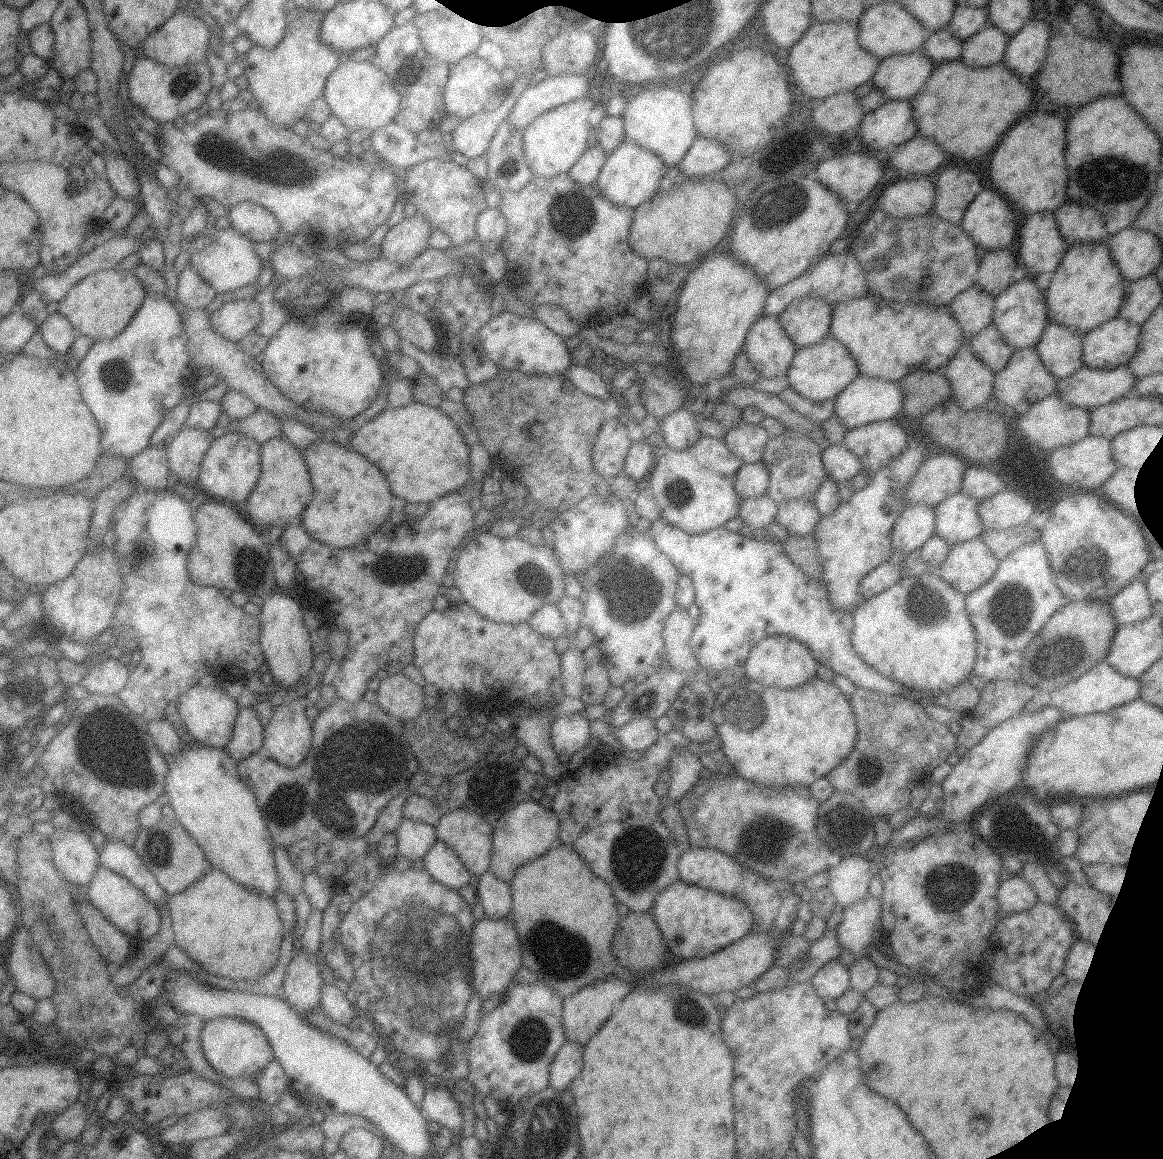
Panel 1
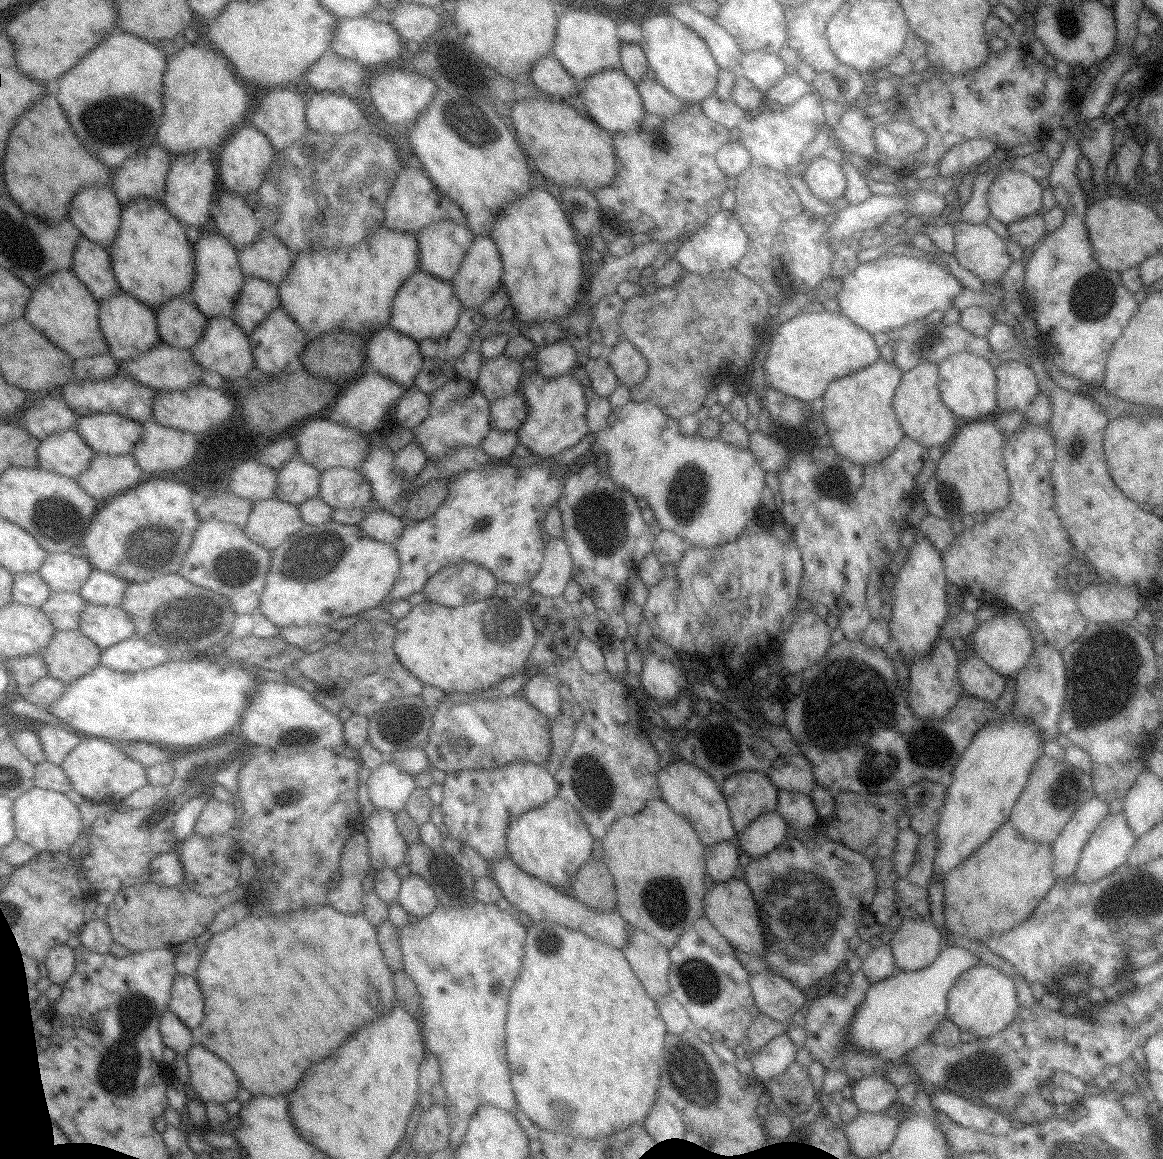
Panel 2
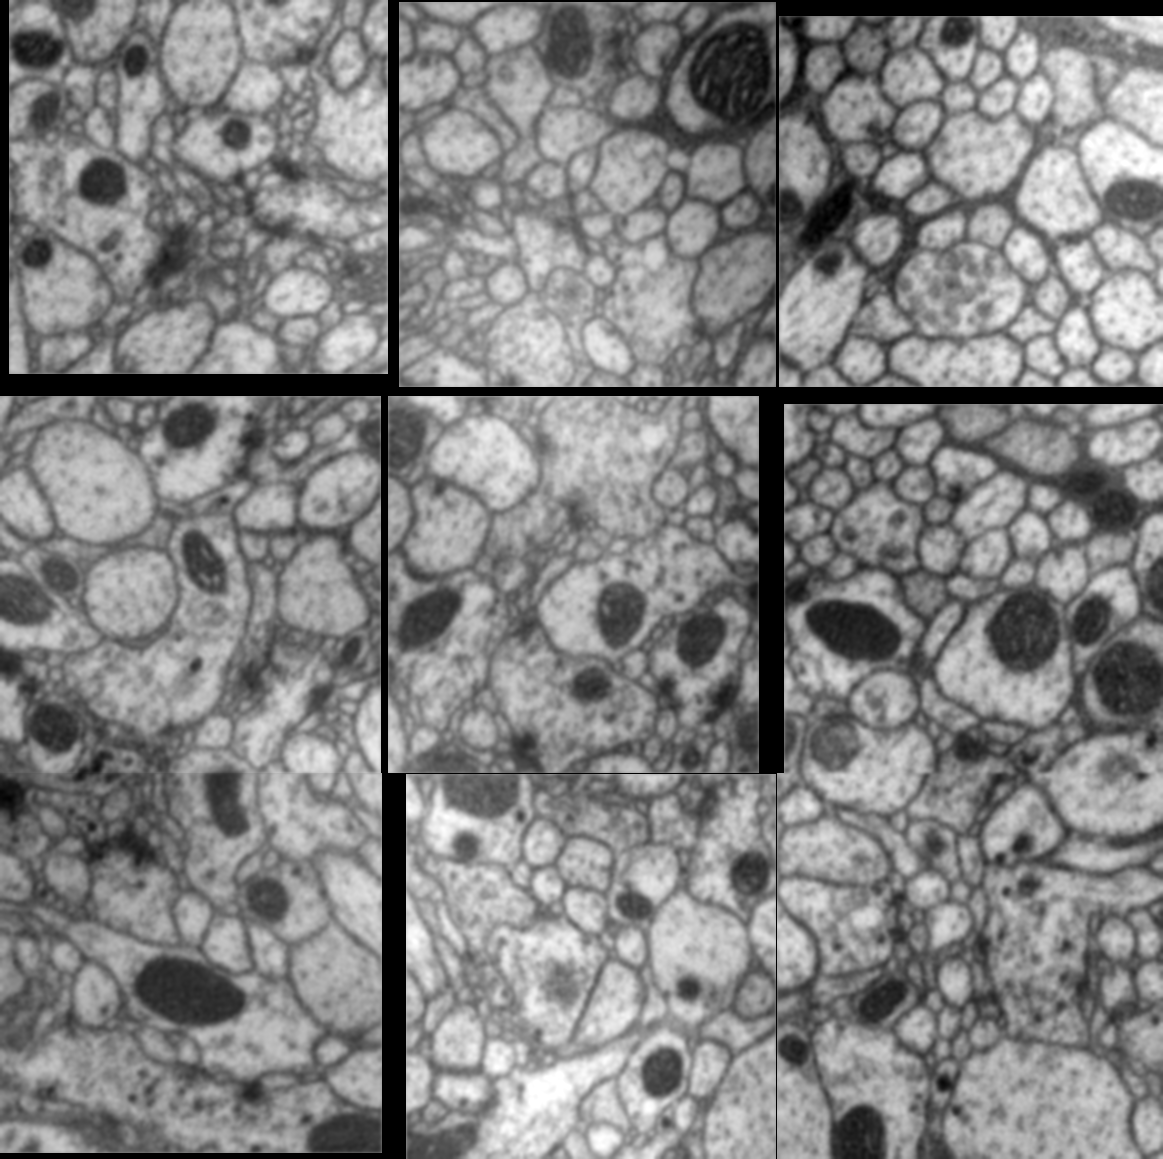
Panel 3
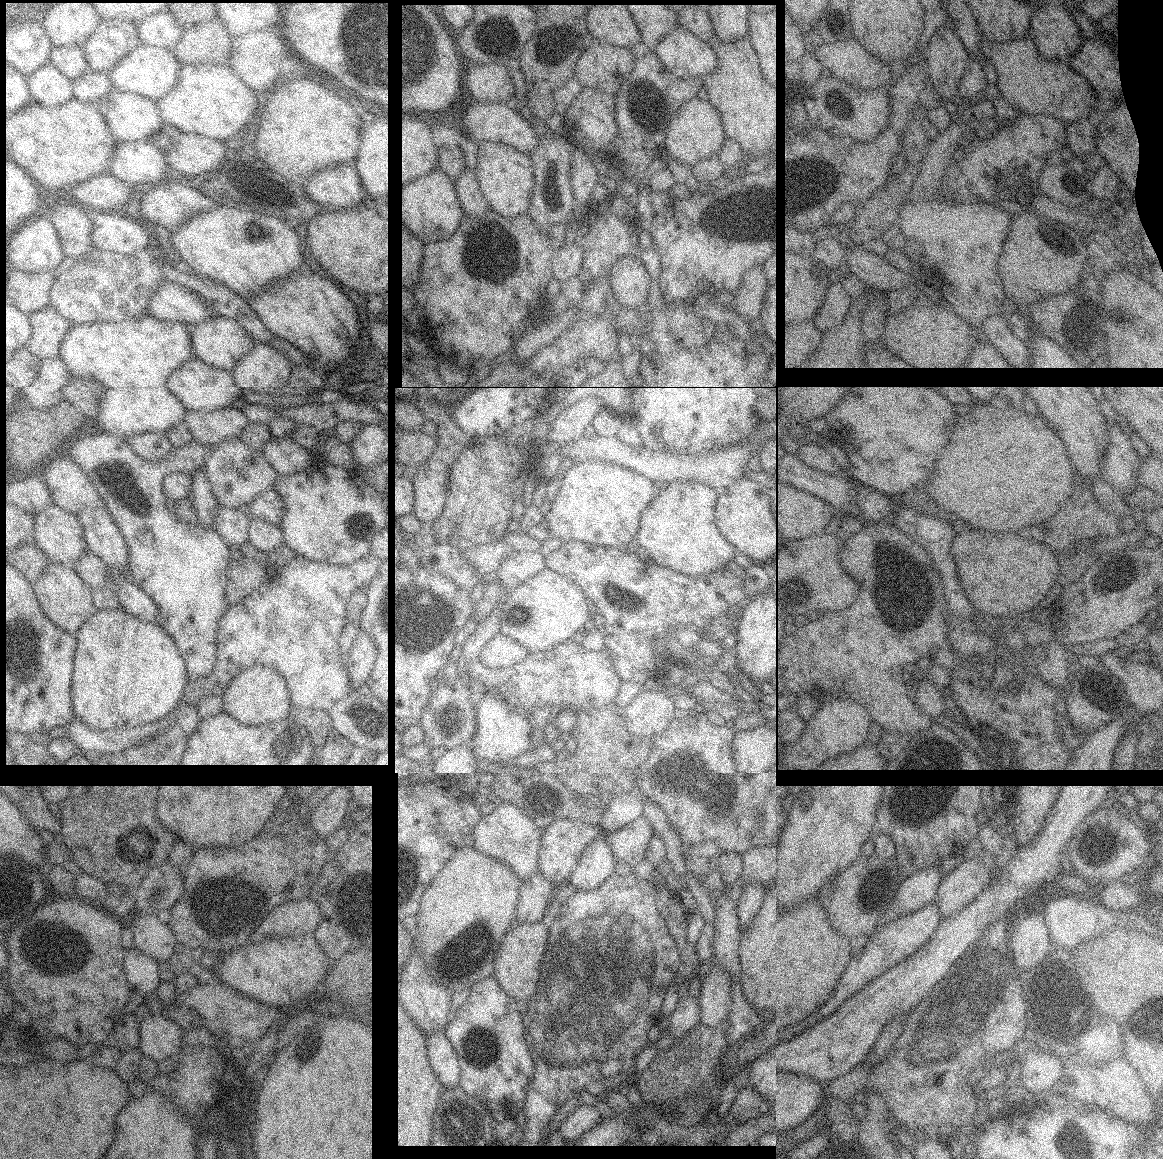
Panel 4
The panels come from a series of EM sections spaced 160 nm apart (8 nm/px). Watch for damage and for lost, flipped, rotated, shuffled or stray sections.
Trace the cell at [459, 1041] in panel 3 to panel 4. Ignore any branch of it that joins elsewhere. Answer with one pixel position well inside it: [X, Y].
[714, 997]

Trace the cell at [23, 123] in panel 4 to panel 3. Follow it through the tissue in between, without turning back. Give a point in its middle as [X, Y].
[975, 158]

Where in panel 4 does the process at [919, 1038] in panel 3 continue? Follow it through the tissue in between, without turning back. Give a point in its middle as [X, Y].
[160, 1038]

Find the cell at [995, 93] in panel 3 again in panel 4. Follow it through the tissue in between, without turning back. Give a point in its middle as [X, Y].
[48, 87]

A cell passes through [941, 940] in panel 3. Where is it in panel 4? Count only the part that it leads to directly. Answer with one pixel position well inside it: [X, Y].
[149, 935]

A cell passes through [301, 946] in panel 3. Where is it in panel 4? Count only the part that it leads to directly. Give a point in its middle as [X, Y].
[787, 966]

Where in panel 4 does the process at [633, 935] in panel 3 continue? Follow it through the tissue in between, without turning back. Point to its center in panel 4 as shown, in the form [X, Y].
[535, 893]

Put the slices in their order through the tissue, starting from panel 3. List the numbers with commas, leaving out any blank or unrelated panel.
3, 2, 1, 4

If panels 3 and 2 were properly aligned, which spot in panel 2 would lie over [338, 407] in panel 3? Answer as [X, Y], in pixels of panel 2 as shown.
[968, 303]

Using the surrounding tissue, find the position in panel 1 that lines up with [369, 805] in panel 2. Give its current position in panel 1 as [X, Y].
[880, 908]

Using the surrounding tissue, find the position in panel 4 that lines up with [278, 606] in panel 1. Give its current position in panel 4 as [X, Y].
[759, 633]

